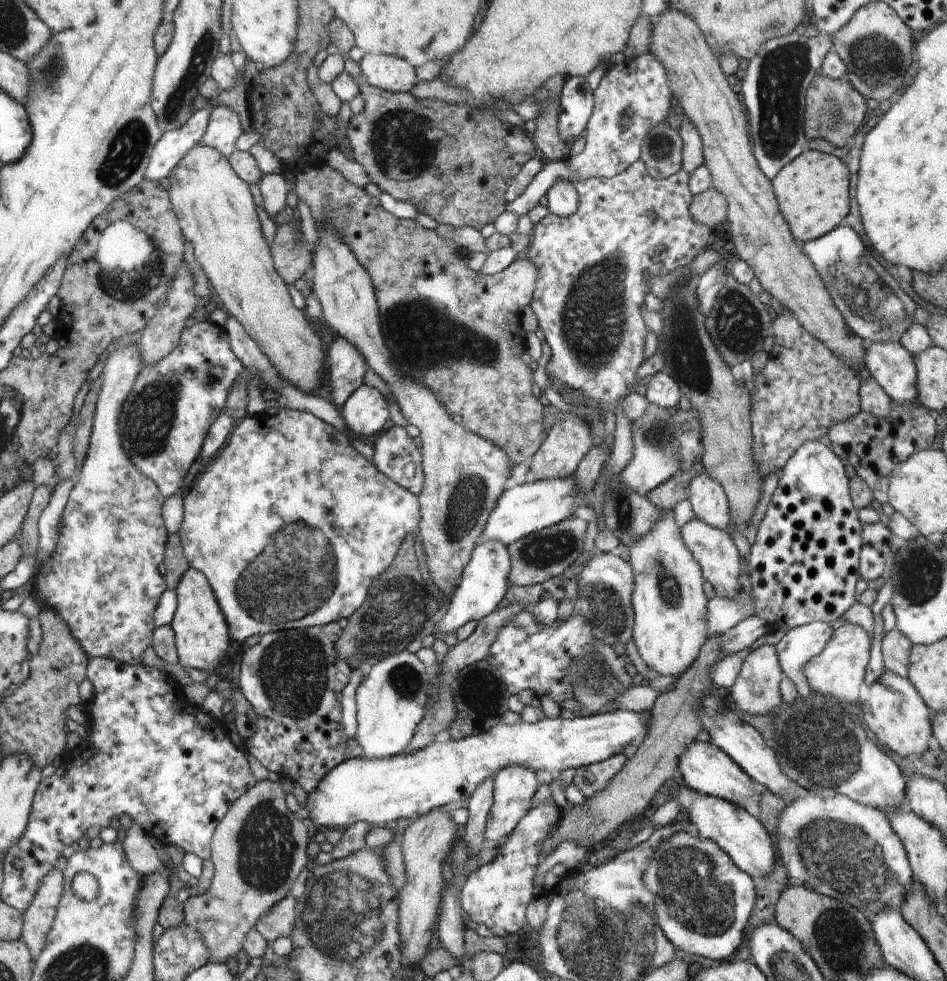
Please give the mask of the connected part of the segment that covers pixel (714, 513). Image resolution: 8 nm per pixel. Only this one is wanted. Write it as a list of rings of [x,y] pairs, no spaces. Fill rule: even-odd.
[[[700,473],[690,481],[687,500],[692,504],[696,519],[730,534],[749,572],[751,546],[742,532],[731,524],[729,502],[722,485],[708,473]]]

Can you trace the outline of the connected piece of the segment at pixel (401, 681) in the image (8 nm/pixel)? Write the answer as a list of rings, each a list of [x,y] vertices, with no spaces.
[[[406,649],[378,661],[369,670],[356,692],[358,727],[354,738],[362,746],[361,757],[387,759],[408,748],[430,701],[432,682],[425,667],[418,655]]]

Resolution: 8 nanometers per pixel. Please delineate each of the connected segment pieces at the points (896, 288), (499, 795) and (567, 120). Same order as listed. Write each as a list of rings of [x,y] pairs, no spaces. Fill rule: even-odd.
[[[844,224],[838,225],[834,230],[813,241],[800,244],[805,255],[812,261],[813,267],[825,287],[831,294],[839,313],[843,314],[843,319],[860,338],[870,343],[898,343],[902,335],[914,323],[914,311],[918,308],[917,304],[901,289],[899,282],[890,276],[886,270],[886,265],[869,248],[865,238],[858,236],[853,228],[846,227]]]
[[[510,765],[500,769],[493,776],[493,805],[486,821],[485,839],[488,842],[505,840],[515,828],[520,819],[532,808],[532,798],[539,787],[535,771],[518,765]]]
[[[566,77],[559,94],[558,130],[567,144],[572,144],[586,130],[593,113],[593,89],[588,84],[585,77]]]

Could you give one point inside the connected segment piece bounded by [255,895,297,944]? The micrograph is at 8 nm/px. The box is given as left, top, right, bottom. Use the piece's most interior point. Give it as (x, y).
(278, 922)

